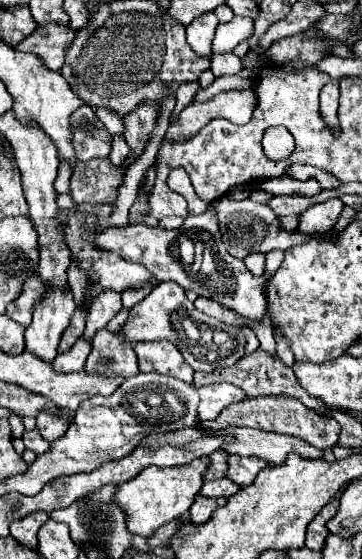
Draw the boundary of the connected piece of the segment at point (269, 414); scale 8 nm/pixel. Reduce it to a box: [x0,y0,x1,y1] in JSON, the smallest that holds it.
[198,396,340,450]

